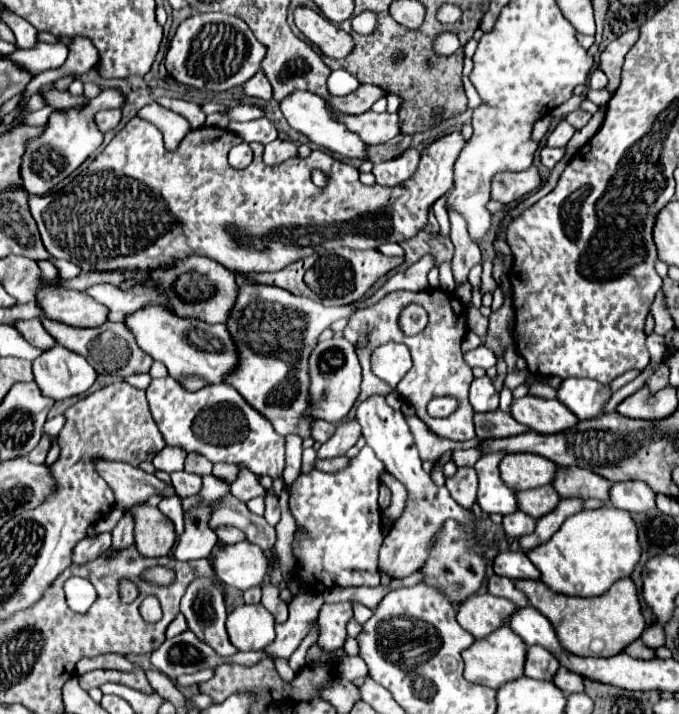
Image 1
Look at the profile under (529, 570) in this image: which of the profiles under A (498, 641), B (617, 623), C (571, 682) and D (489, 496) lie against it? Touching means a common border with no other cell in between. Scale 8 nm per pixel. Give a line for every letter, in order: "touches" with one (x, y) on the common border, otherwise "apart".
A: apart
B: touches (526, 578)
C: apart
D: apart

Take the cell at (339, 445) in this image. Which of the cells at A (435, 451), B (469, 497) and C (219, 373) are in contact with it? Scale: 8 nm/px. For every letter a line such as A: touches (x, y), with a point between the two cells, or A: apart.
A: apart
B: apart
C: apart

